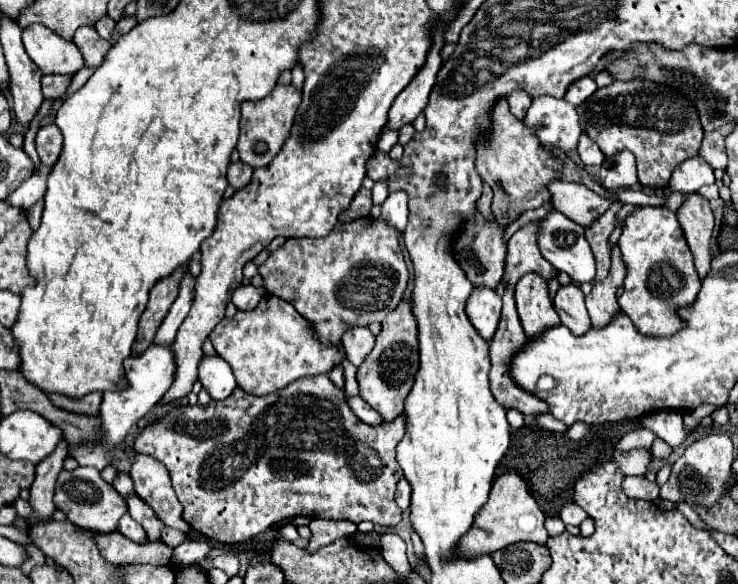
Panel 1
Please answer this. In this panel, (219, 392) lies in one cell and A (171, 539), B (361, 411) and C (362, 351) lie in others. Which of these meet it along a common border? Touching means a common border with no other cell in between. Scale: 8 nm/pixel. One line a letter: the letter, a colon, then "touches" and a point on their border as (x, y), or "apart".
A: apart
B: apart
C: apart

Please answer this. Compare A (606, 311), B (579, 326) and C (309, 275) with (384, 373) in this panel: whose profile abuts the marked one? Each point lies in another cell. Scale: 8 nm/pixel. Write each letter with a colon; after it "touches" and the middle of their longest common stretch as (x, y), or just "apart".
A: apart
B: apart
C: touches (391, 311)

